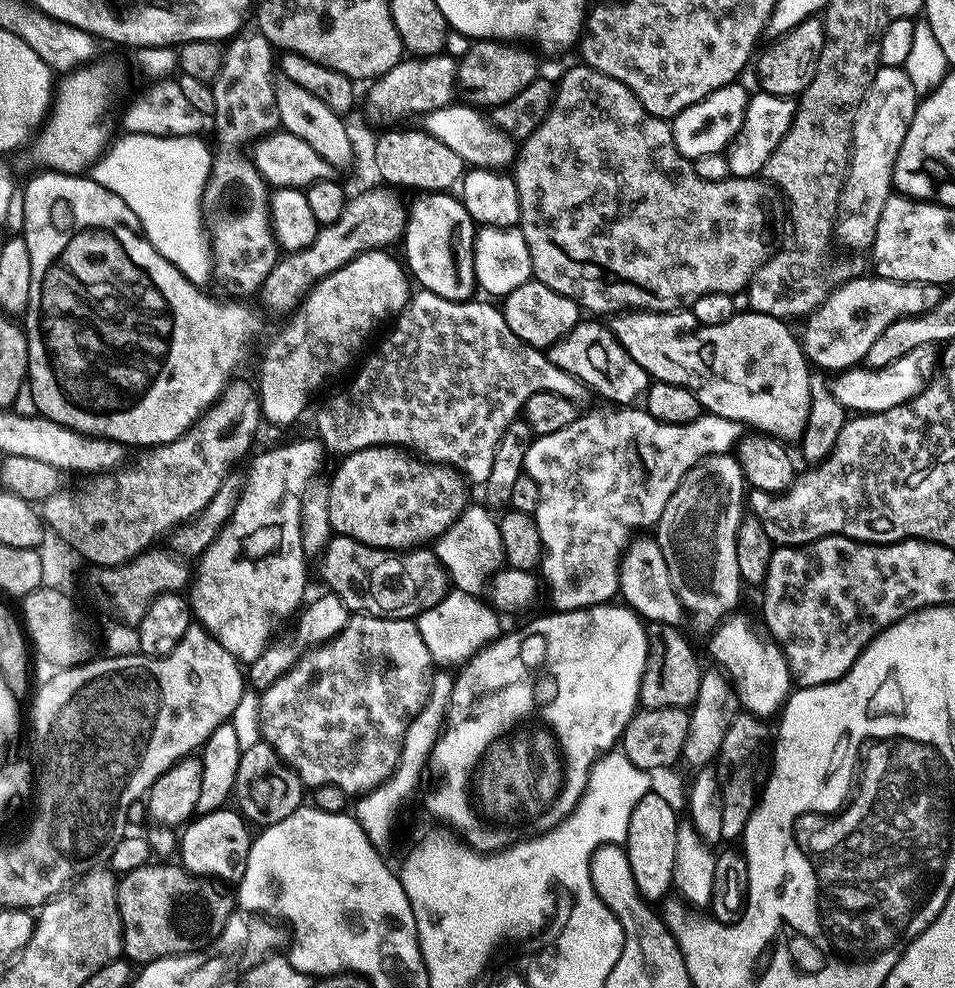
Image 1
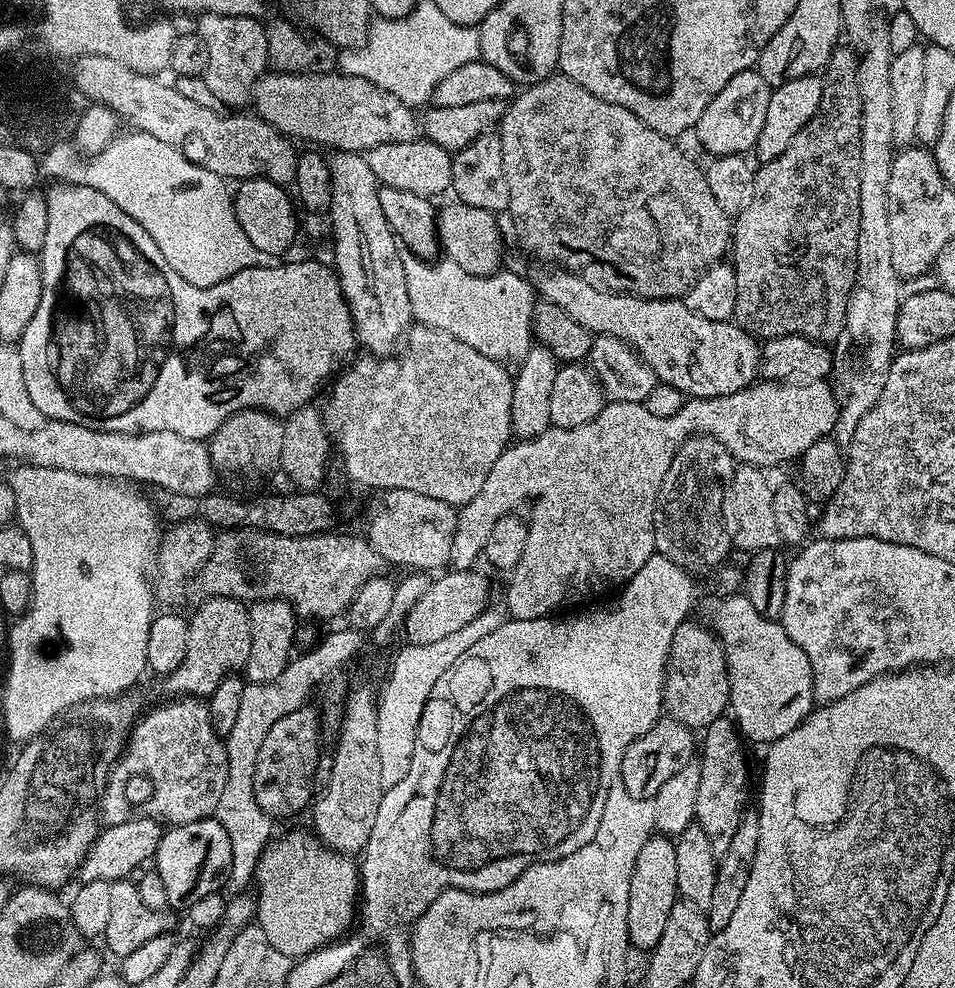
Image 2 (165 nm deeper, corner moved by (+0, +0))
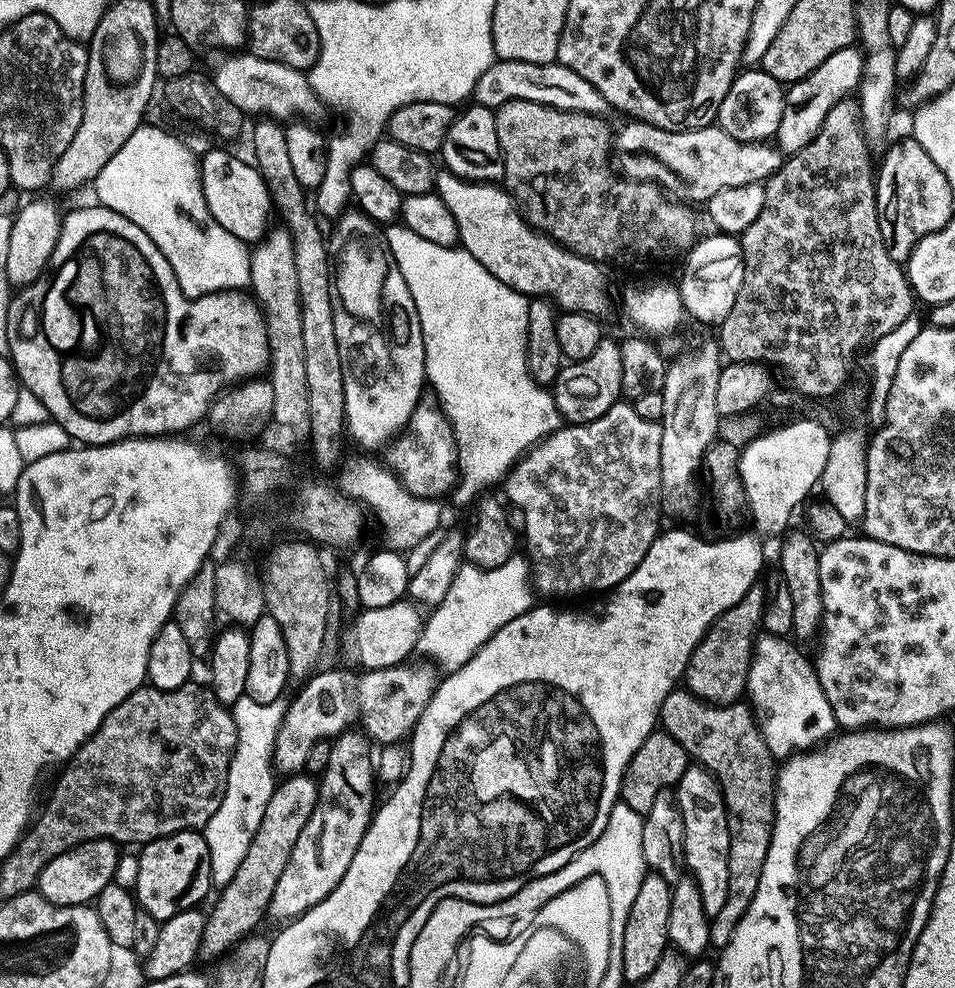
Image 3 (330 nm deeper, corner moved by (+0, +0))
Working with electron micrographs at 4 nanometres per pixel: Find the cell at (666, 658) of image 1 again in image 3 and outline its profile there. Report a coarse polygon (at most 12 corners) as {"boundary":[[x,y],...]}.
{"boundary":[[766,588],[708,628],[684,671],[707,704],[745,695]]}

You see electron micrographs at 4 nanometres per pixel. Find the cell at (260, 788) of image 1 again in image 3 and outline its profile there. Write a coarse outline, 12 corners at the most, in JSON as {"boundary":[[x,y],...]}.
{"boundary":[[437,665],[317,671],[287,705],[277,773],[303,773],[314,742],[359,716],[377,745],[411,737]]}

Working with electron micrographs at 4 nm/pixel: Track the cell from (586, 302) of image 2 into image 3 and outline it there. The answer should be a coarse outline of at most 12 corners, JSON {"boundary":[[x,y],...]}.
{"boundary":[[440,170],[459,247],[529,298],[595,317],[603,267],[492,182]]}

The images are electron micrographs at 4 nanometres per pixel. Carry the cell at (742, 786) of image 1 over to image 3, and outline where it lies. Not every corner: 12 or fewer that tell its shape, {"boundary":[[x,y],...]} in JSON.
{"boundary":[[690,766],[674,786],[682,864],[704,913],[730,882],[728,811],[720,785]]}

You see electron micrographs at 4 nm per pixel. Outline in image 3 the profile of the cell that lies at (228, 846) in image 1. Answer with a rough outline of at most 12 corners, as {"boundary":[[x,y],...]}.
{"boundary":[[203,831],[143,845],[134,899],[156,921],[214,888]]}

